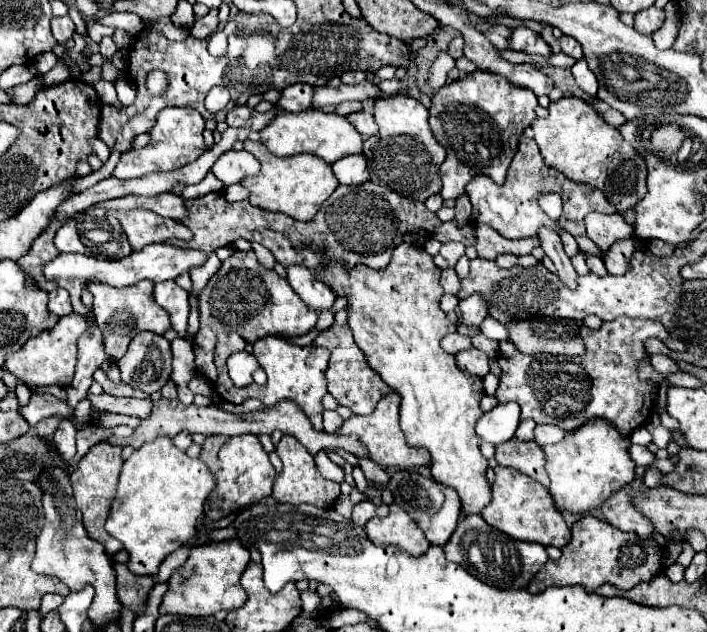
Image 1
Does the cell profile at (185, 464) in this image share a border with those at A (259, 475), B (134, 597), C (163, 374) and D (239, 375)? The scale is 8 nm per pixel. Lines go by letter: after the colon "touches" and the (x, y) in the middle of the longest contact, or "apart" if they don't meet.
A: touches (215, 482)
B: touches (138, 574)
C: apart
D: apart

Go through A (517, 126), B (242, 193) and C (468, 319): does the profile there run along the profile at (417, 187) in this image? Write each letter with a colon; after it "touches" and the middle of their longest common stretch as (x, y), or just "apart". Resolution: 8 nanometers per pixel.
A: touches (441, 146)
B: apart
C: apart

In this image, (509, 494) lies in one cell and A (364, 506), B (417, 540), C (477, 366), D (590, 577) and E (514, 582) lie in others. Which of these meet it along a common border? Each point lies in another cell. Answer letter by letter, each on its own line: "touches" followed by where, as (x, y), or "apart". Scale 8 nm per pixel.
A: apart
B: apart
C: apart
D: touches (570, 537)
E: touches (507, 534)

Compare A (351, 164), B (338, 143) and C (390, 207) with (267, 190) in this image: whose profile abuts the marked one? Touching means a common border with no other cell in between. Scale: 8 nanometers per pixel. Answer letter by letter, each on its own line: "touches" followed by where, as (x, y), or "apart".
A: touches (334, 175)
B: touches (294, 154)
C: touches (292, 216)

